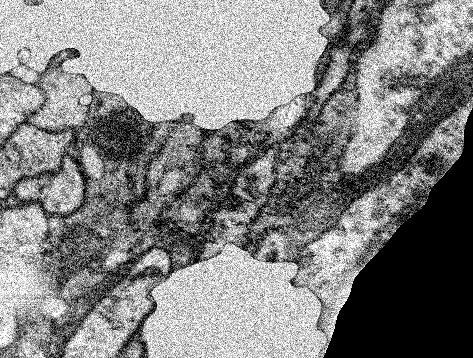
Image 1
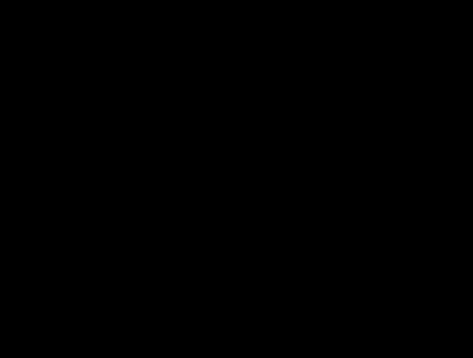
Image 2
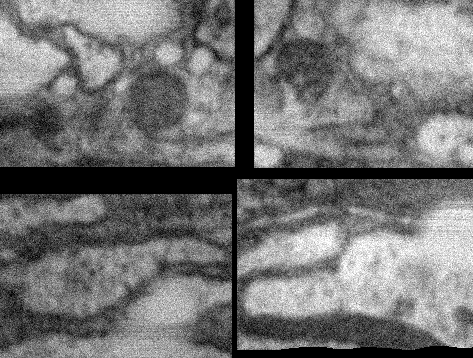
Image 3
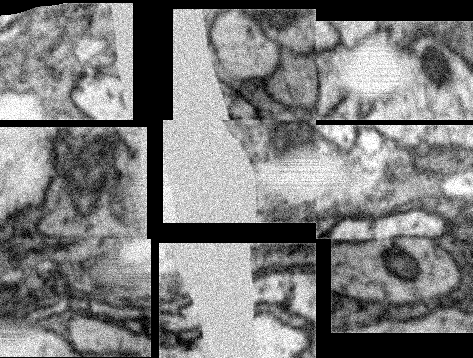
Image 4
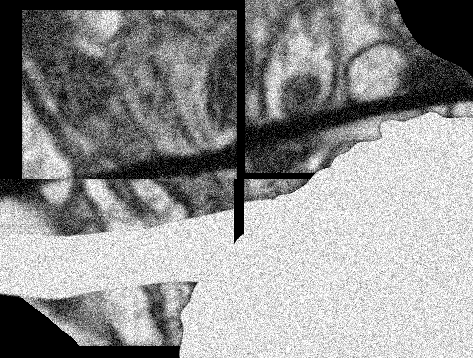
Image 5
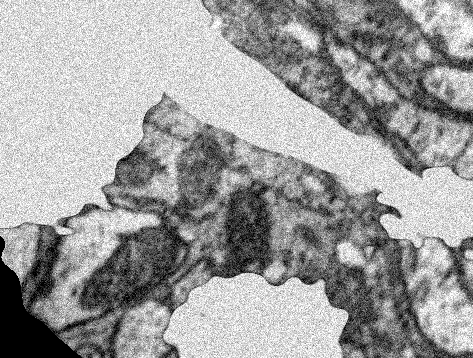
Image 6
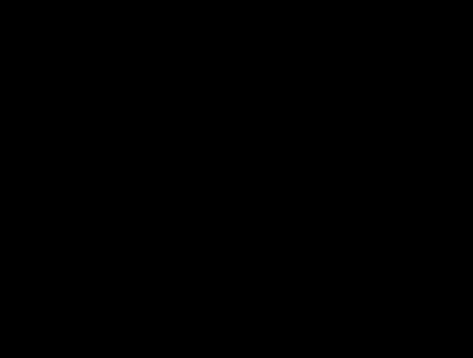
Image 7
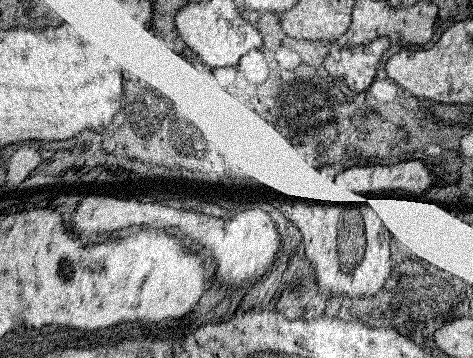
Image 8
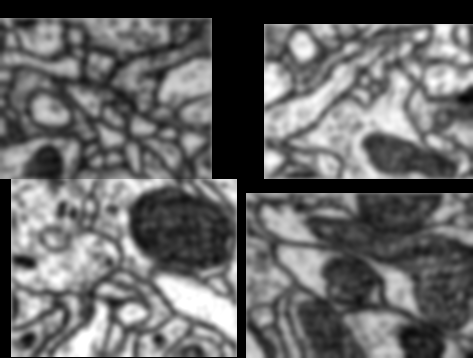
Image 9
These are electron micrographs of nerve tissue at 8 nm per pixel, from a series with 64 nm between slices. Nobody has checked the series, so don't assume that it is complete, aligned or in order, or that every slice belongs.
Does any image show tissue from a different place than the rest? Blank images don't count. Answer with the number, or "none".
9

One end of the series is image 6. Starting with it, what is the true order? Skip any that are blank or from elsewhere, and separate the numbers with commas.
6, 1, 5, 3, 4, 8

